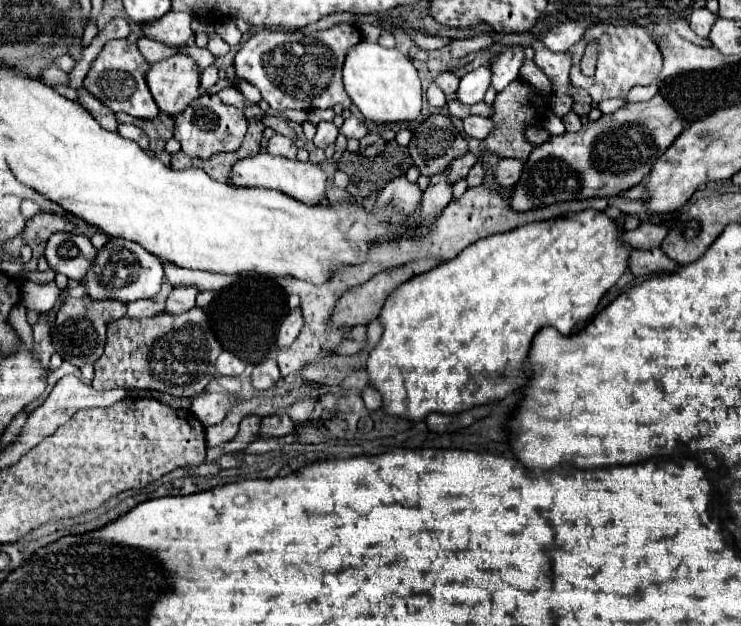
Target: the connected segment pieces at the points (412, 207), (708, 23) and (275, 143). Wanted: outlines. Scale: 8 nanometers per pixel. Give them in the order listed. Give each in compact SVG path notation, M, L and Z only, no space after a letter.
M400 176L400 178L390 180L384 186L384 190L380 192L380 196L376 200L376 206L378 208L394 206L408 216L408 214L416 212L416 208L420 206L420 200L422 200L422 190L418 188L418 184L408 182L406 176Z
M700 8L700 10L692 12L692 16L690 16L690 26L692 26L692 30L694 30L698 36L706 38L708 32L710 32L710 28L712 28L712 24L716 22L716 18L718 18L718 16L712 14L708 8Z
M274 134L270 140L268 140L268 148L266 148L270 154L278 154L278 156L284 156L284 158L296 158L296 144L286 138L286 136L280 136L280 134Z

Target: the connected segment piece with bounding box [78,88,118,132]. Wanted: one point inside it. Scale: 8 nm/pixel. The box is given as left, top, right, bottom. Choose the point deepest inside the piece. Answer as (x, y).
(104, 117)

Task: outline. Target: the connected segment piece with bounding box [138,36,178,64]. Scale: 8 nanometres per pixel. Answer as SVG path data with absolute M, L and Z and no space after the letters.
M142 36L142 38L138 40L138 48L140 48L142 56L148 60L148 64L160 62L160 60L164 60L164 58L168 58L168 56L172 56L172 54L178 52L176 46L172 48L172 46L166 46L166 44L162 44L162 42L150 40L150 38L146 38L146 36Z

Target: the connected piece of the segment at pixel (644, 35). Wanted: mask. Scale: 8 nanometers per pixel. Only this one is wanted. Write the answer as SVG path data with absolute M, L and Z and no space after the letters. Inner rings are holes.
M602 24L588 26L584 30L584 38L578 44L574 44L568 50L568 54L572 58L570 70L572 86L586 90L594 102L606 98L624 98L632 86L652 84L662 70L662 54L656 46L656 40L642 26L602 26ZM592 40L598 40L598 70L592 78L586 78L580 72L580 58L584 54L586 44Z

